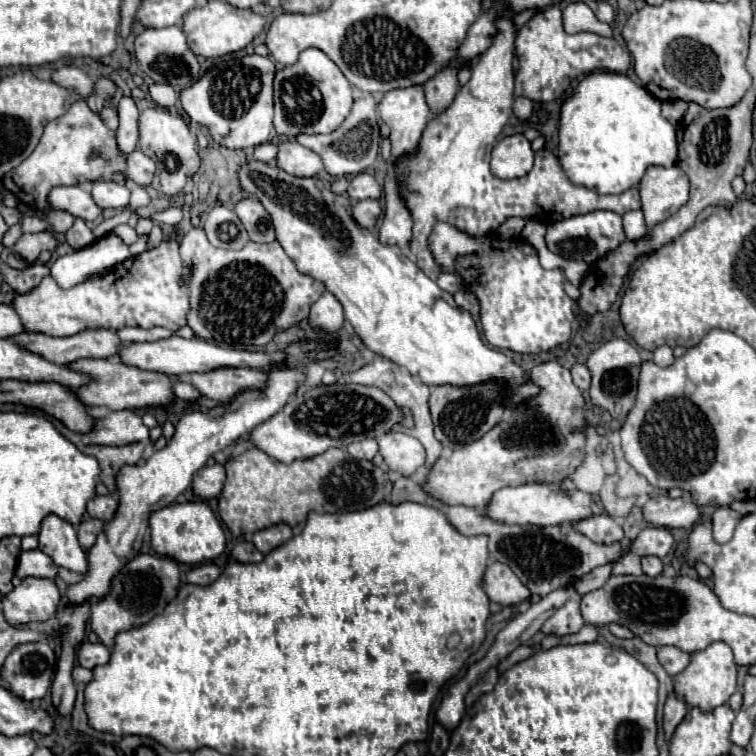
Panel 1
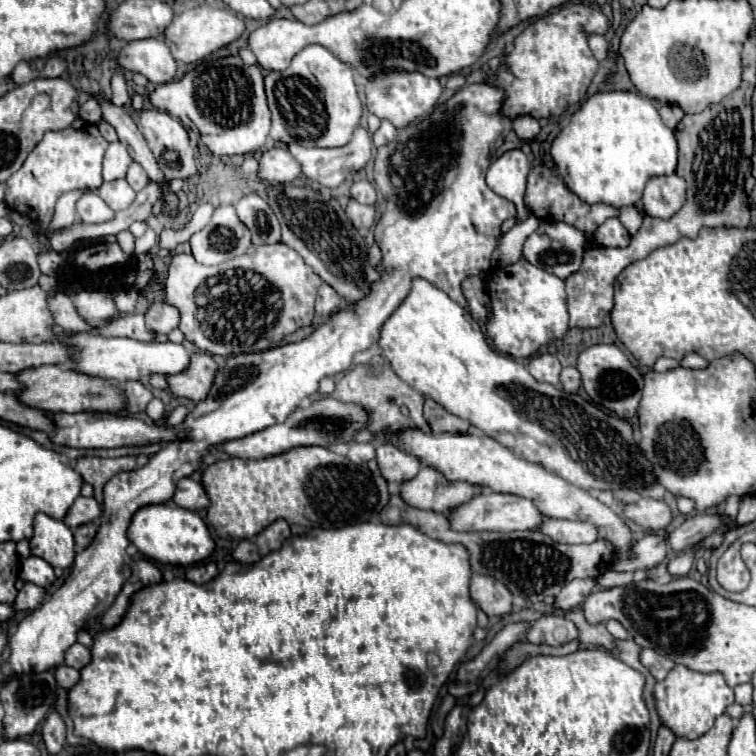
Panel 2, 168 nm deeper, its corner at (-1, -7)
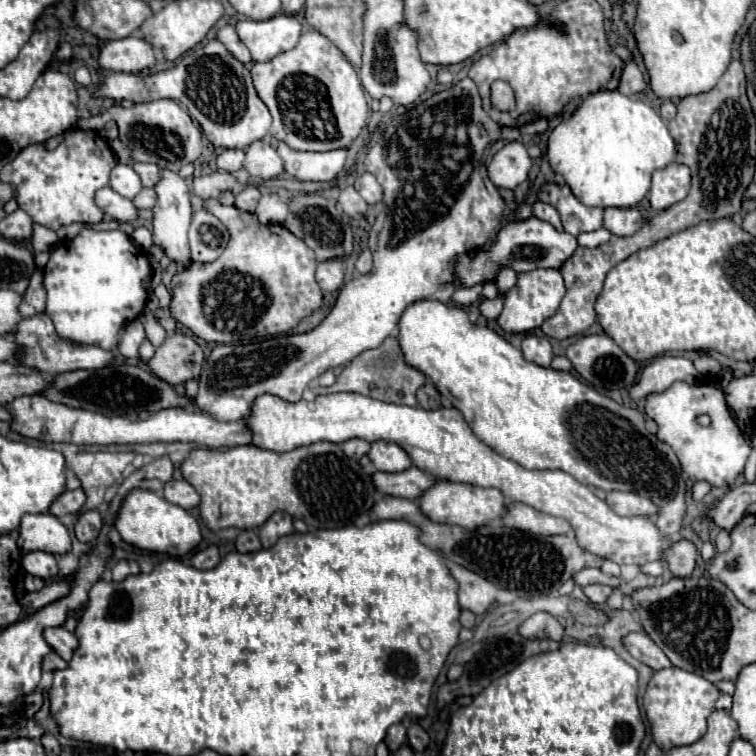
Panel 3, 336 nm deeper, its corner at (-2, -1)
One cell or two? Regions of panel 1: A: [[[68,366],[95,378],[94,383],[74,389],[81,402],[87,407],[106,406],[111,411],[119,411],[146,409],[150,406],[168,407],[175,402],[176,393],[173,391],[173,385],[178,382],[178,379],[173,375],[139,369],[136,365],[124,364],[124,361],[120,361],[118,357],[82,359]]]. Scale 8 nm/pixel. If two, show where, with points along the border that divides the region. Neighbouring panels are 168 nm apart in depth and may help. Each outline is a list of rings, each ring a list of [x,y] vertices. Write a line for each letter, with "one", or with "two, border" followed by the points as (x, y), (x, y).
A: one

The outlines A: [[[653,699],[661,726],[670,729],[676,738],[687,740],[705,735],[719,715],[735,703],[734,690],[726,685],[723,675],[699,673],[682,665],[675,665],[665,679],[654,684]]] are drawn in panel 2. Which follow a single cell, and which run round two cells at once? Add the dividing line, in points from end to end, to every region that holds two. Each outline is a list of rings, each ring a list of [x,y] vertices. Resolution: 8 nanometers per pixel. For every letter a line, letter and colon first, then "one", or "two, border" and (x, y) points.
A: one

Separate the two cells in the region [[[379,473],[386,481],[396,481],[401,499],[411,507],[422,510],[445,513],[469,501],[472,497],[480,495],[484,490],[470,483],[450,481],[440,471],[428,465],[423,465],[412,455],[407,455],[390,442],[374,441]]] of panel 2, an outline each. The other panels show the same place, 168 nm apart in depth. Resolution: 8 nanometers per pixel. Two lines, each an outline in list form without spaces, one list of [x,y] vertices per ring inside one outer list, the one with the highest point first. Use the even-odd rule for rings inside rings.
[[[374,441],[379,473],[386,481],[396,481],[399,485],[418,474],[421,463],[412,455],[407,455],[390,442]]]
[[[423,464],[413,479],[399,484],[397,489],[411,507],[445,514],[484,492],[470,483],[450,481],[440,471]]]

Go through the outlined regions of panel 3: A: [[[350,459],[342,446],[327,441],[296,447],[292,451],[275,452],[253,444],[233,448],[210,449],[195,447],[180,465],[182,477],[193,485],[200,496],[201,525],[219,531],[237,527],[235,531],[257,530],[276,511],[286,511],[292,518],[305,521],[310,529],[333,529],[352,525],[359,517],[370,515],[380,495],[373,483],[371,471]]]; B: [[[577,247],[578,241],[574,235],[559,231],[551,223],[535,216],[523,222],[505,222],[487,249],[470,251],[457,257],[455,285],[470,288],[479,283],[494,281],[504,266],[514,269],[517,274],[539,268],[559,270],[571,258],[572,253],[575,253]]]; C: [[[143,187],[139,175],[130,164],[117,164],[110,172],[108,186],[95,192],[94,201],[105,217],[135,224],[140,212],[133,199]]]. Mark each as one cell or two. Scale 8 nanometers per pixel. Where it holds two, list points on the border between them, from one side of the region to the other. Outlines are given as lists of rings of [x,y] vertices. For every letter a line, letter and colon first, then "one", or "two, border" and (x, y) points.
A: one
B: one
C: two, border (107, 186), (120, 194), (132, 200)

